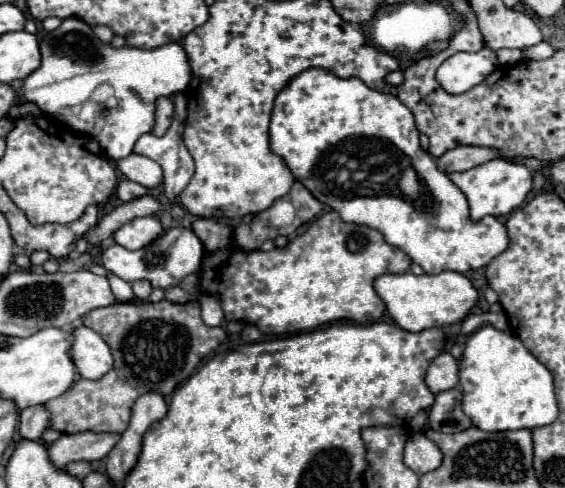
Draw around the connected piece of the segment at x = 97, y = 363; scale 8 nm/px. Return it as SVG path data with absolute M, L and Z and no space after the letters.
M85 326L73 328L73 336L75 340L71 356L77 366L77 372L87 380L103 378L103 374L107 374L107 370L111 370L113 366L107 342L103 342L103 338L95 330Z

